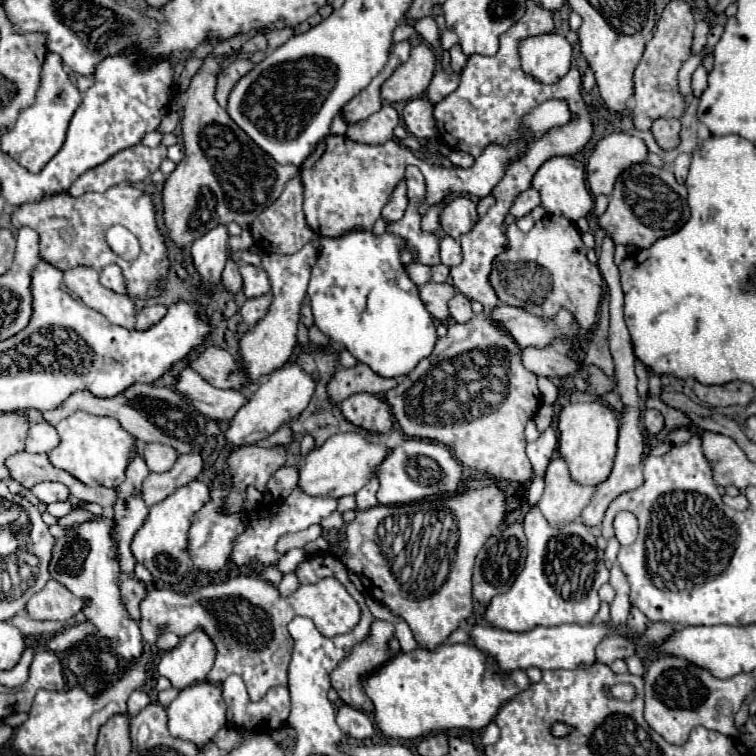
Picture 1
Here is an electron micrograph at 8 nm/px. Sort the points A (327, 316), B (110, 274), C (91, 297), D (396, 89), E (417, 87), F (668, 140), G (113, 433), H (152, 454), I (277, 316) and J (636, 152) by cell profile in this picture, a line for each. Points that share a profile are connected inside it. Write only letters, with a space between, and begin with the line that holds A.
A
B
C
D E
F
G
H
I
J

